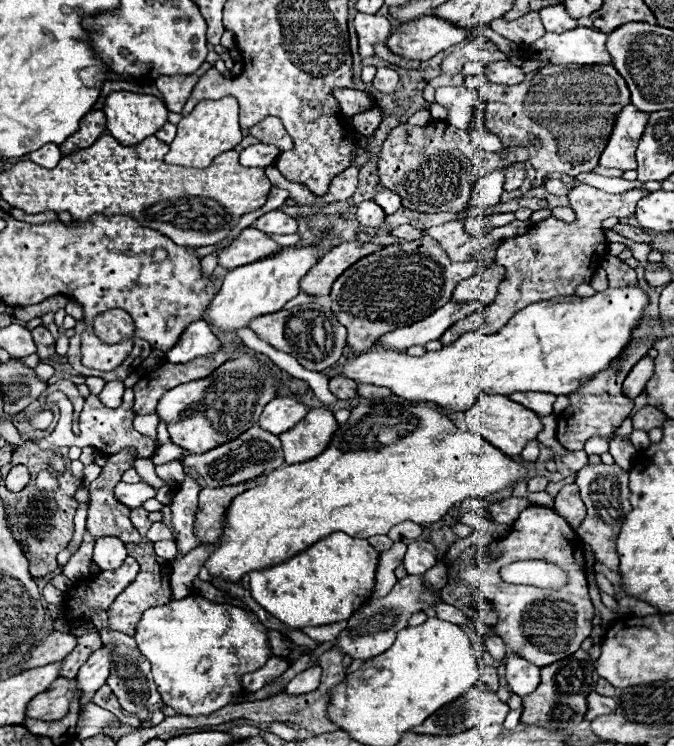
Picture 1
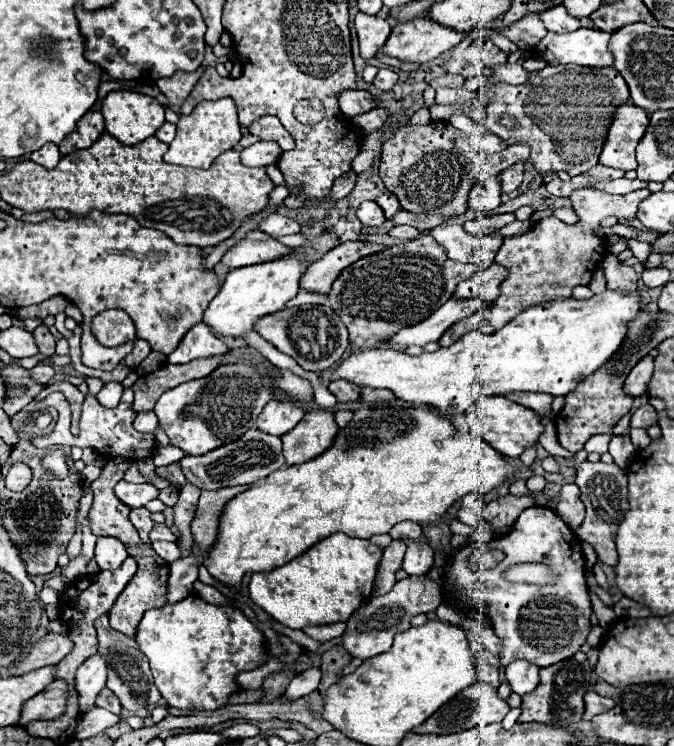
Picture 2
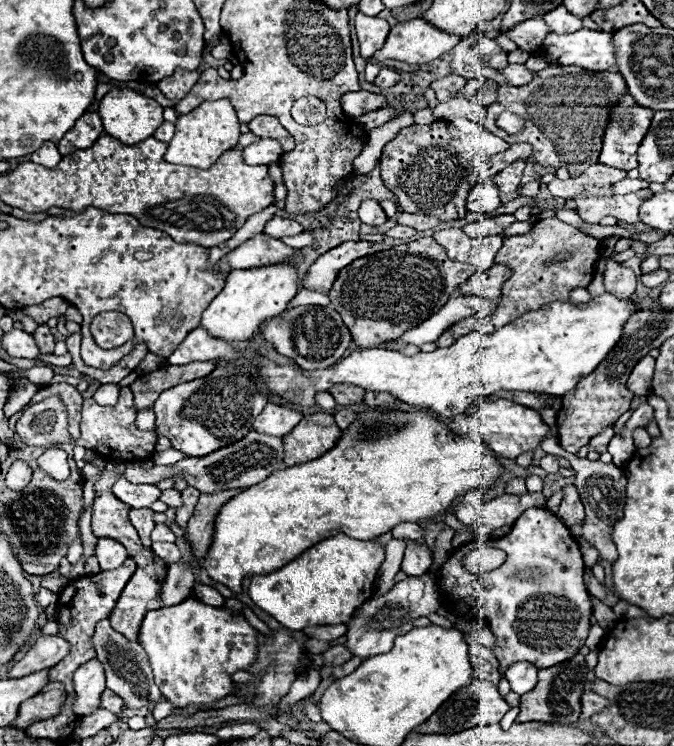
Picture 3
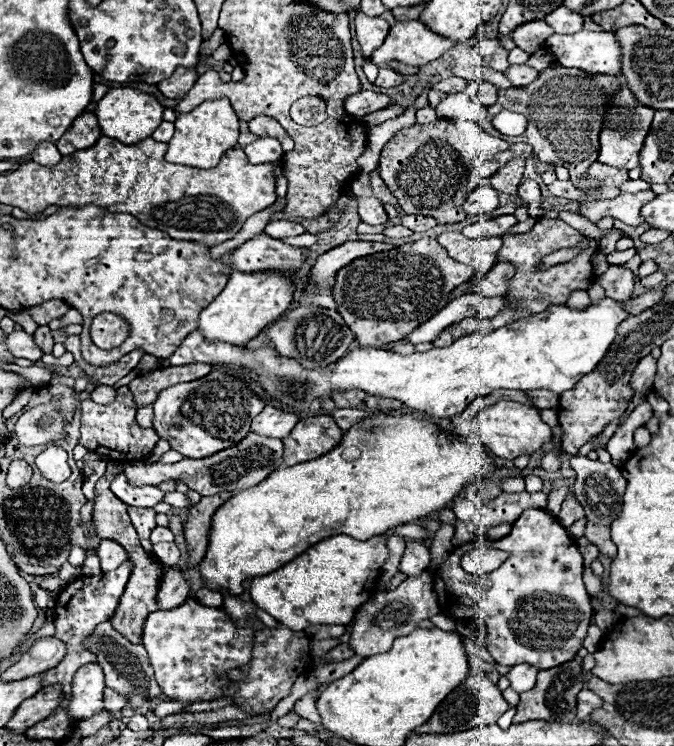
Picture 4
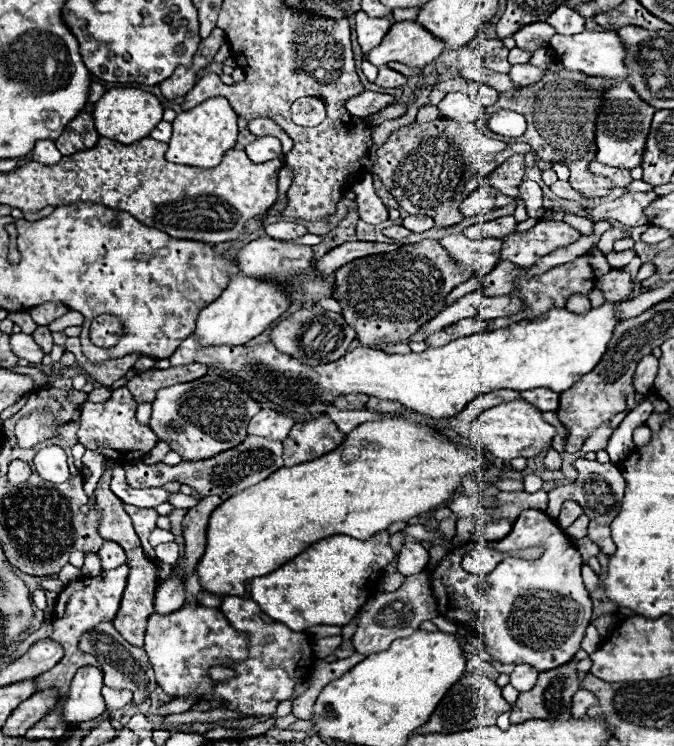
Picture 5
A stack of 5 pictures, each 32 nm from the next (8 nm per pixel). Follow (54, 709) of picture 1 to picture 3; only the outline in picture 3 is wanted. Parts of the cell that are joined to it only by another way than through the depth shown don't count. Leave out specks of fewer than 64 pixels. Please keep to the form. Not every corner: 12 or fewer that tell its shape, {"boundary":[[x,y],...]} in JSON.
{"boundary":[[50,682],[10,726],[24,730],[60,714],[64,684]]}

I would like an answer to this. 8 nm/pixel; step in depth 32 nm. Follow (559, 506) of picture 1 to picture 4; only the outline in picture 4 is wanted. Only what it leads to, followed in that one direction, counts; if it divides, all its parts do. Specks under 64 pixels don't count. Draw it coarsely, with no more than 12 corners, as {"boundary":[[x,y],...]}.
{"boundary":[[574,492],[562,502],[558,520],[568,528],[584,518]]}

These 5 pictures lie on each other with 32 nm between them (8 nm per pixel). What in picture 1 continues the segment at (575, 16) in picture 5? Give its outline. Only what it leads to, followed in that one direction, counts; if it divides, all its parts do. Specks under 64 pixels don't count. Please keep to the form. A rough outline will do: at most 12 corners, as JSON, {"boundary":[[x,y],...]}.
{"boundary":[[562,4],[542,8],[544,28],[564,32],[578,26]]}

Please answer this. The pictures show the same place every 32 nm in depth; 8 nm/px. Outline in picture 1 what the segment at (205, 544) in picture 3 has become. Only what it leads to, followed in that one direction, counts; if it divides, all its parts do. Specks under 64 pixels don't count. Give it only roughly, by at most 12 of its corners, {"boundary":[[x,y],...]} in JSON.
{"boundary":[[260,484],[204,488],[198,500],[196,536],[216,542],[226,526],[230,502]]}

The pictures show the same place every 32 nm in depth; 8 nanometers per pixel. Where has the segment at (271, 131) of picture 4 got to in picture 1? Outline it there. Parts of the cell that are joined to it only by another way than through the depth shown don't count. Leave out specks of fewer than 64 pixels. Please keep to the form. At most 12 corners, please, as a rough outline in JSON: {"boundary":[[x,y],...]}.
{"boundary":[[268,116],[250,134],[280,152],[292,148],[282,122]]}

